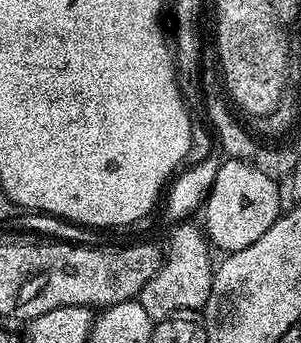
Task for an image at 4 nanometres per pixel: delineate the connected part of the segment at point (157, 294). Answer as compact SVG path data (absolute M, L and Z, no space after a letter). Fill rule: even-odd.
M179 224L174 227L171 239L168 240L168 250L165 250L163 265L158 272L141 288L137 301L153 320L168 318L178 310L202 311L203 305L209 300L209 292L213 284L213 261L211 262L212 247L205 237L204 231L198 225Z

